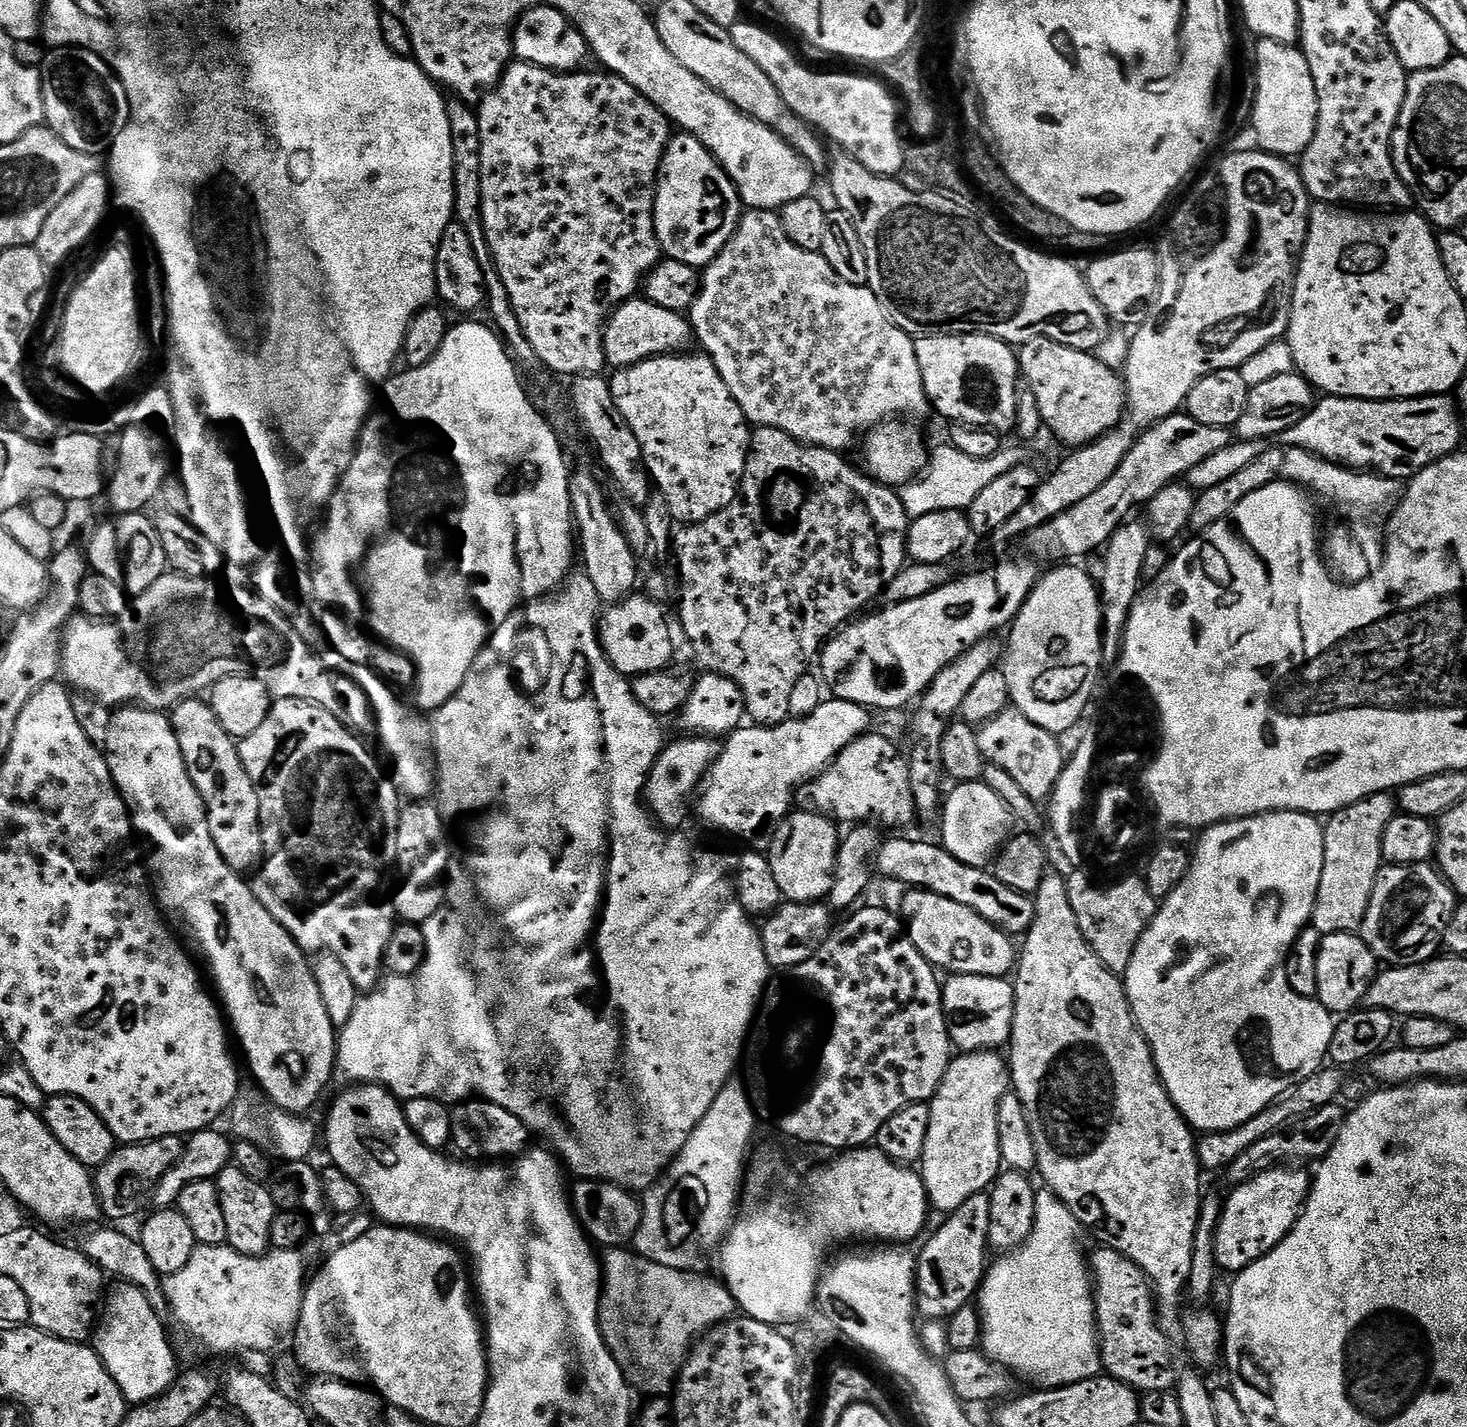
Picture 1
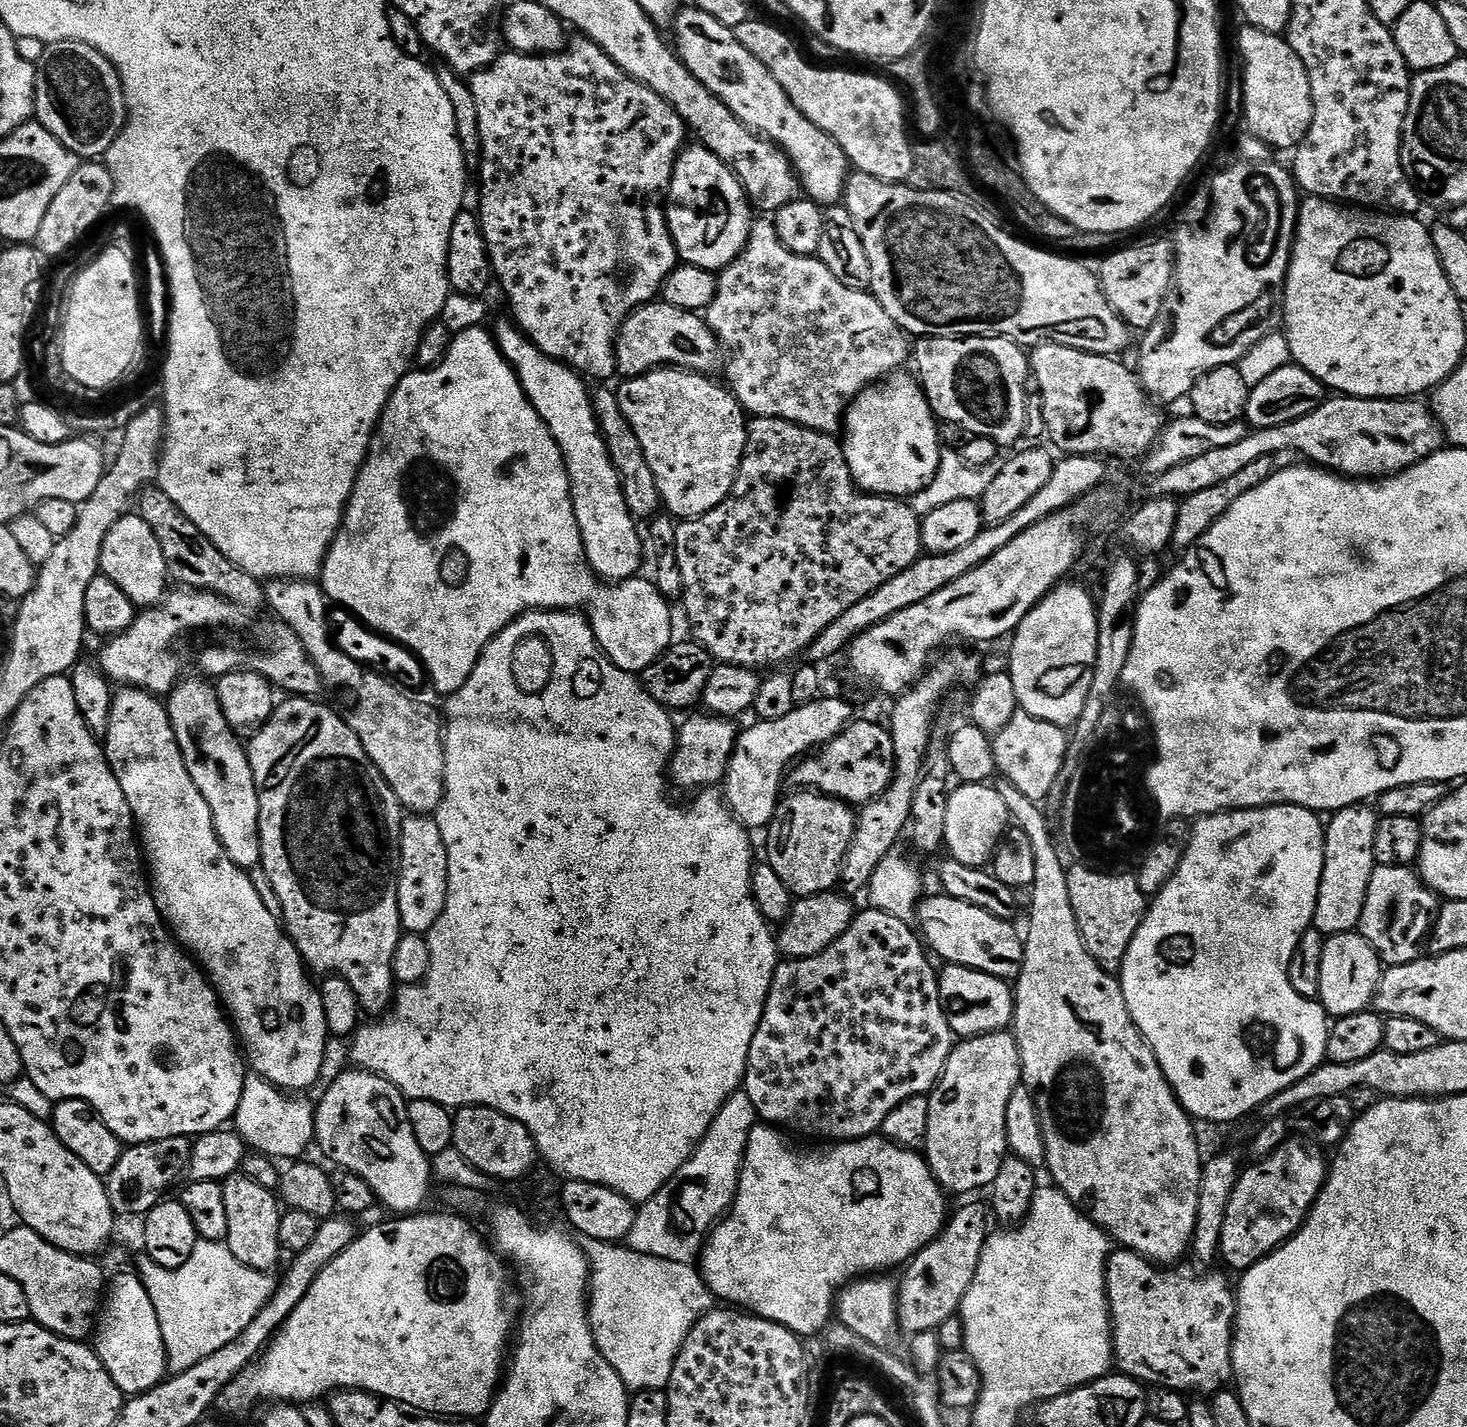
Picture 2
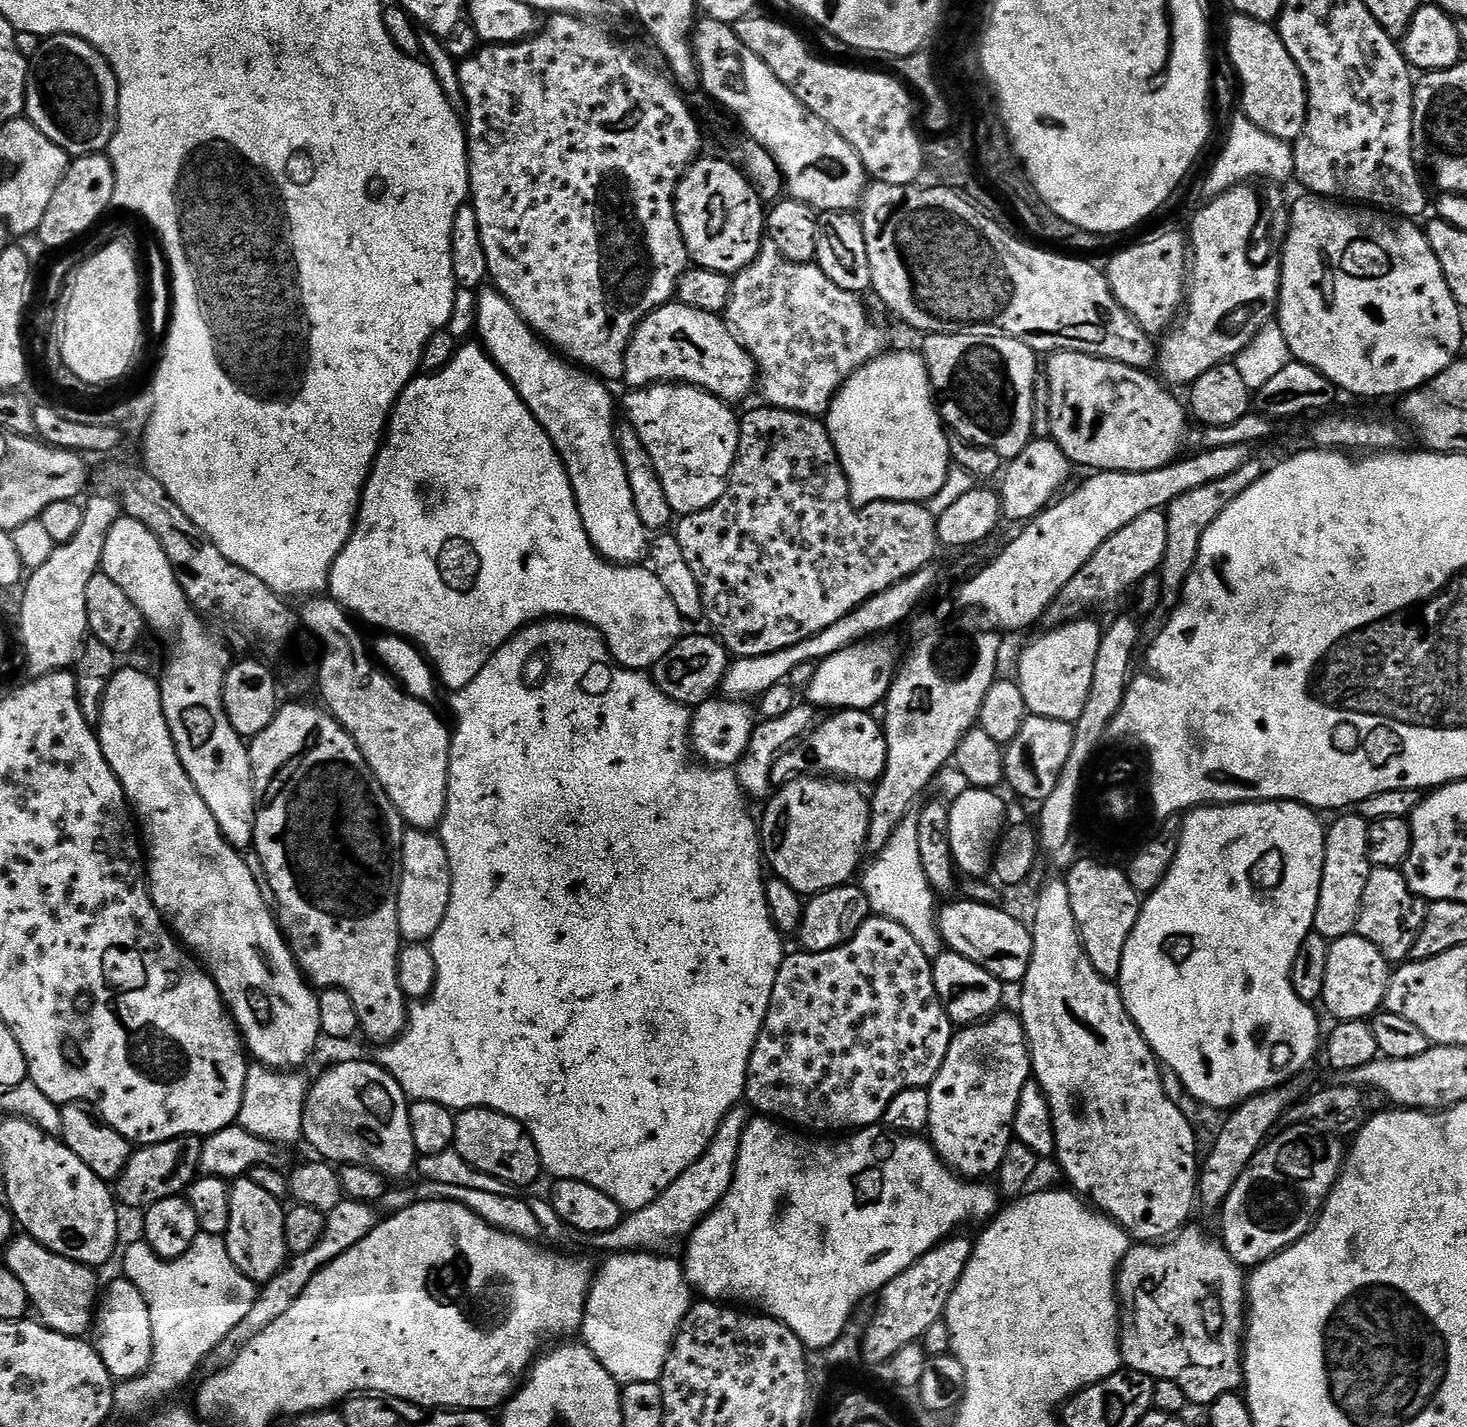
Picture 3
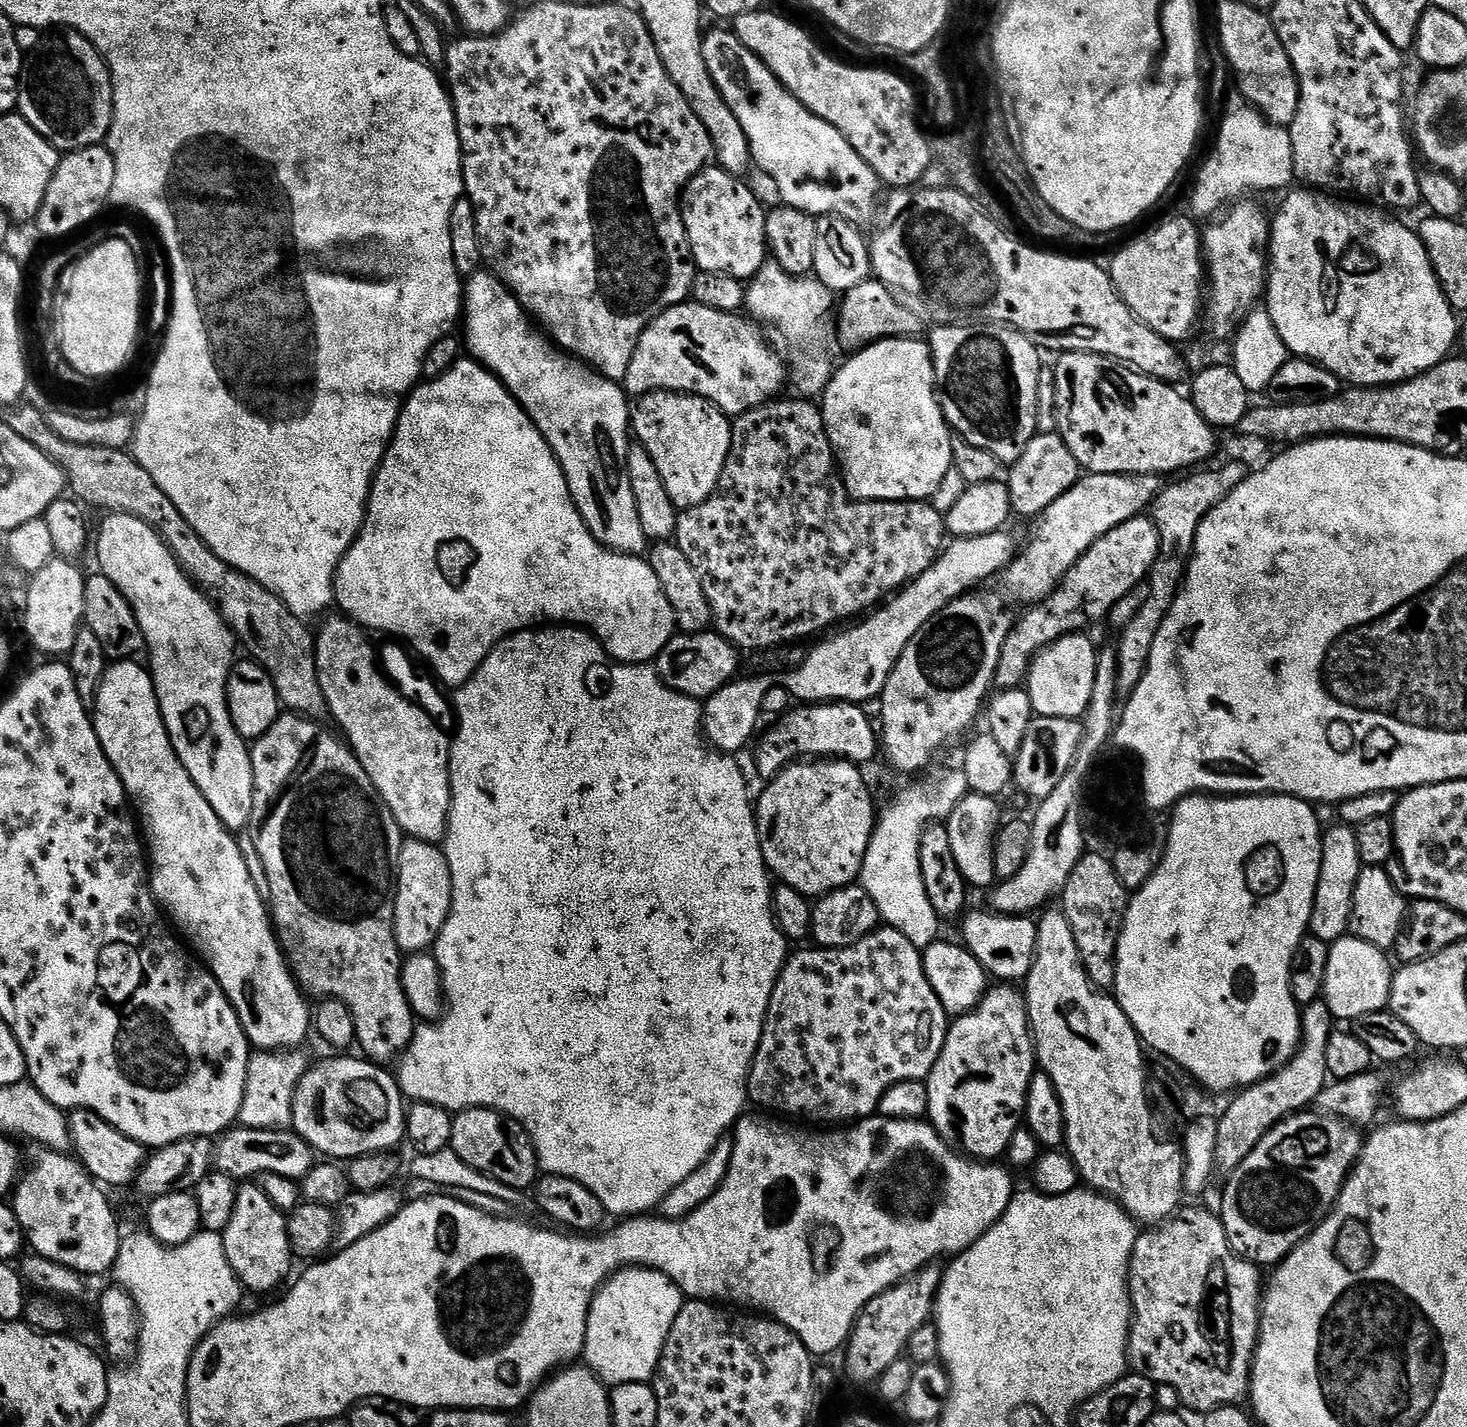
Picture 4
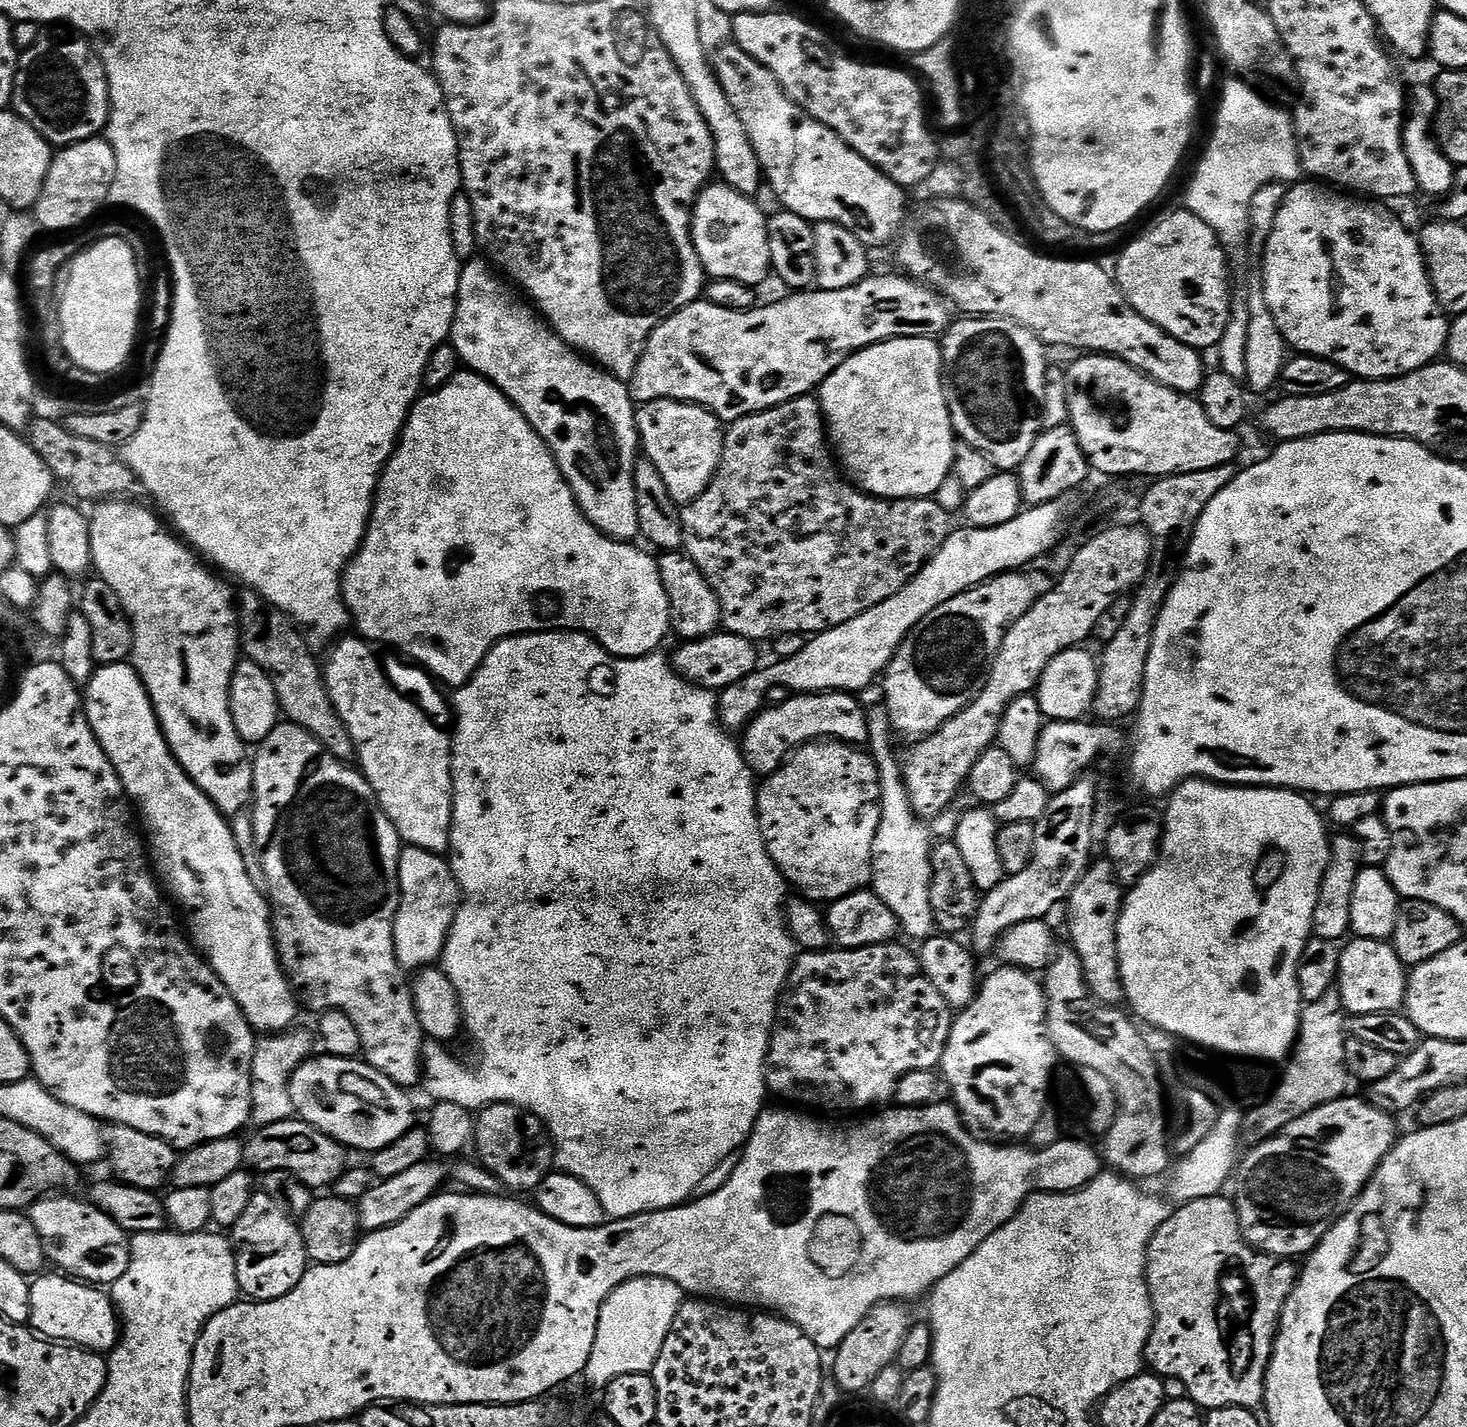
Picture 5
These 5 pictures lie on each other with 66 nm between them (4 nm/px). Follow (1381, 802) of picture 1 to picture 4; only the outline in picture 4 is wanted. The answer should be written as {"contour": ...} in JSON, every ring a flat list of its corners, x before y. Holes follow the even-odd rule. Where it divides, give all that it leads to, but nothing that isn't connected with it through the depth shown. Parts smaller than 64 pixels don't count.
{"contour":[[1343,822,1337,823,1323,833,1322,839,1324,857,1322,870,1318,874,1318,890,1314,894,1314,906,1308,923,1308,932,1322,938,1322,942,1331,946,1334,941,1349,935,1350,910,1354,906,1354,886,1358,886,1358,874,1362,865,1355,827]]}

